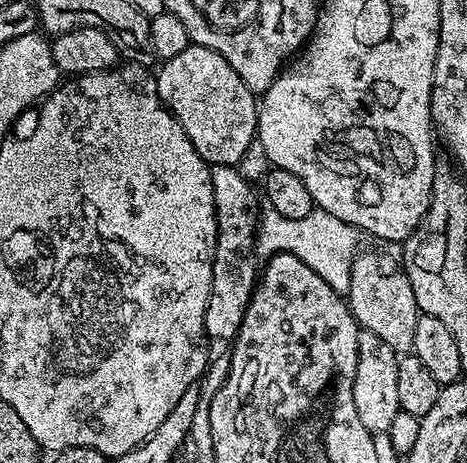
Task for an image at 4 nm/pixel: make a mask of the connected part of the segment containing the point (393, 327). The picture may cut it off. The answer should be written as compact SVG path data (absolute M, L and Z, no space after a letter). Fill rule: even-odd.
M359 252L352 263L348 304L354 320L365 332L384 339L399 355L413 350L412 339L416 336L420 312L405 272L389 269L374 253Z

